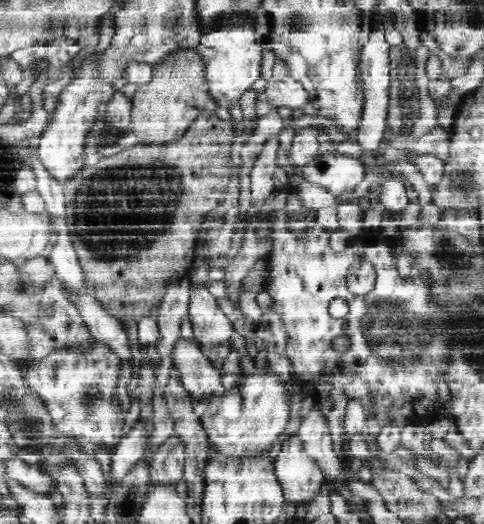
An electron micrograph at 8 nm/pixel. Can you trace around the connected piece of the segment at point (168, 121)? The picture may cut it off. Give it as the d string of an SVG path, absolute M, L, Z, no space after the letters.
M195 50L179 52L165 63L153 68L153 80L137 87L131 98L130 134L140 144L151 147L166 147L181 140L191 124L212 105L206 95L203 65Z

